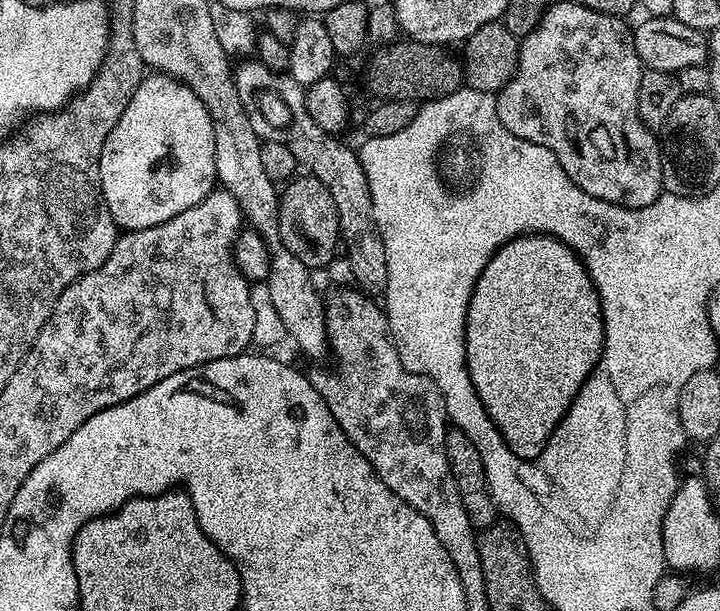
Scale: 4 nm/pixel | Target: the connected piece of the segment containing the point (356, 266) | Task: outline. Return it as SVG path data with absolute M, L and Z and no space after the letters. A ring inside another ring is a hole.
M297 80L293 84L236 85L246 118L250 118L250 126L254 126L254 134L258 134L261 141L282 142L282 146L287 146L290 154L294 154L297 165L305 173L317 176L322 186L330 190L330 198L334 198L338 210L342 248L348 251L346 259L355 287L365 294L383 293L386 286L386 246L376 225L370 186L357 149L347 148L340 138L322 130L322 126L310 118L304 97L305 85Z

